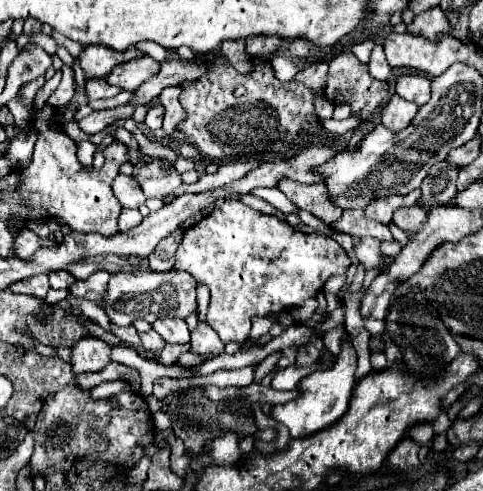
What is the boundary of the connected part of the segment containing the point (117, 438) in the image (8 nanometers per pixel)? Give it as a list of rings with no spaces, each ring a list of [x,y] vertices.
[[[120,377],[126,385],[124,389],[114,395],[114,401],[118,401],[118,409],[110,413],[110,397],[106,399],[92,399],[90,391],[74,389],[70,393],[70,401],[66,401],[66,391],[62,389],[56,395],[50,395],[42,411],[38,413],[36,425],[32,429],[36,449],[30,459],[32,471],[42,475],[52,473],[66,473],[68,467],[74,463],[76,457],[92,455],[98,461],[108,463],[132,463],[134,465],[142,459],[142,447],[144,443],[154,441],[154,423],[152,415],[148,411],[148,403],[142,395],[136,395],[130,391],[128,381]]]

